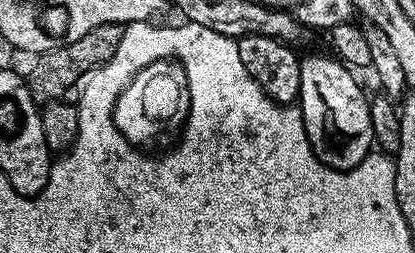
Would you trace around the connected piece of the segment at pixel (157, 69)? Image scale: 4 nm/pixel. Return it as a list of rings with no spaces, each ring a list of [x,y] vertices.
[[[157,60],[140,70],[114,102],[114,125],[133,144],[152,139],[162,124],[174,116],[185,121],[190,110],[190,91],[187,74],[181,63],[175,60]]]

